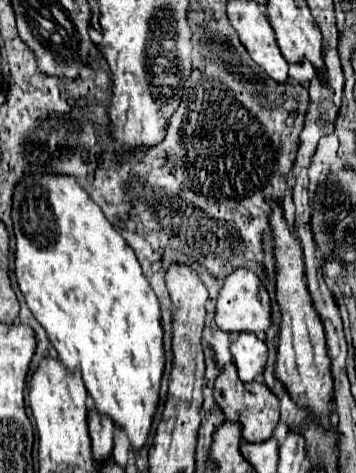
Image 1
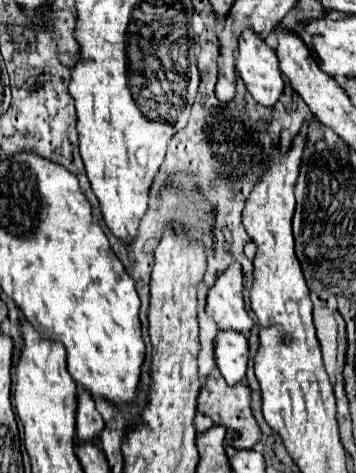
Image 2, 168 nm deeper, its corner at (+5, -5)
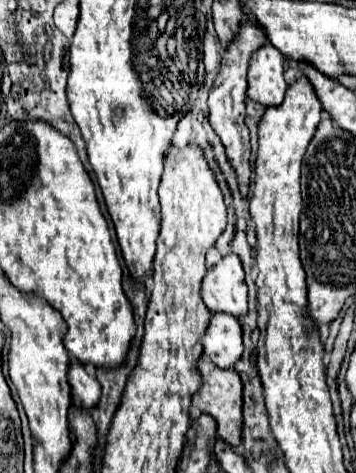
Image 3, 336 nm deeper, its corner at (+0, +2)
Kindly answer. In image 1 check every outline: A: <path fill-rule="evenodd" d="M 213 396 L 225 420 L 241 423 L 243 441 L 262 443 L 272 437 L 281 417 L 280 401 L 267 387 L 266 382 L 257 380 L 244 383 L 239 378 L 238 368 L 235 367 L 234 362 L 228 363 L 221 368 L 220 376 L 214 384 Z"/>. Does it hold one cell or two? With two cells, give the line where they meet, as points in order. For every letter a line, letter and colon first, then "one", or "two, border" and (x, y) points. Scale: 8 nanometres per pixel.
A: one

